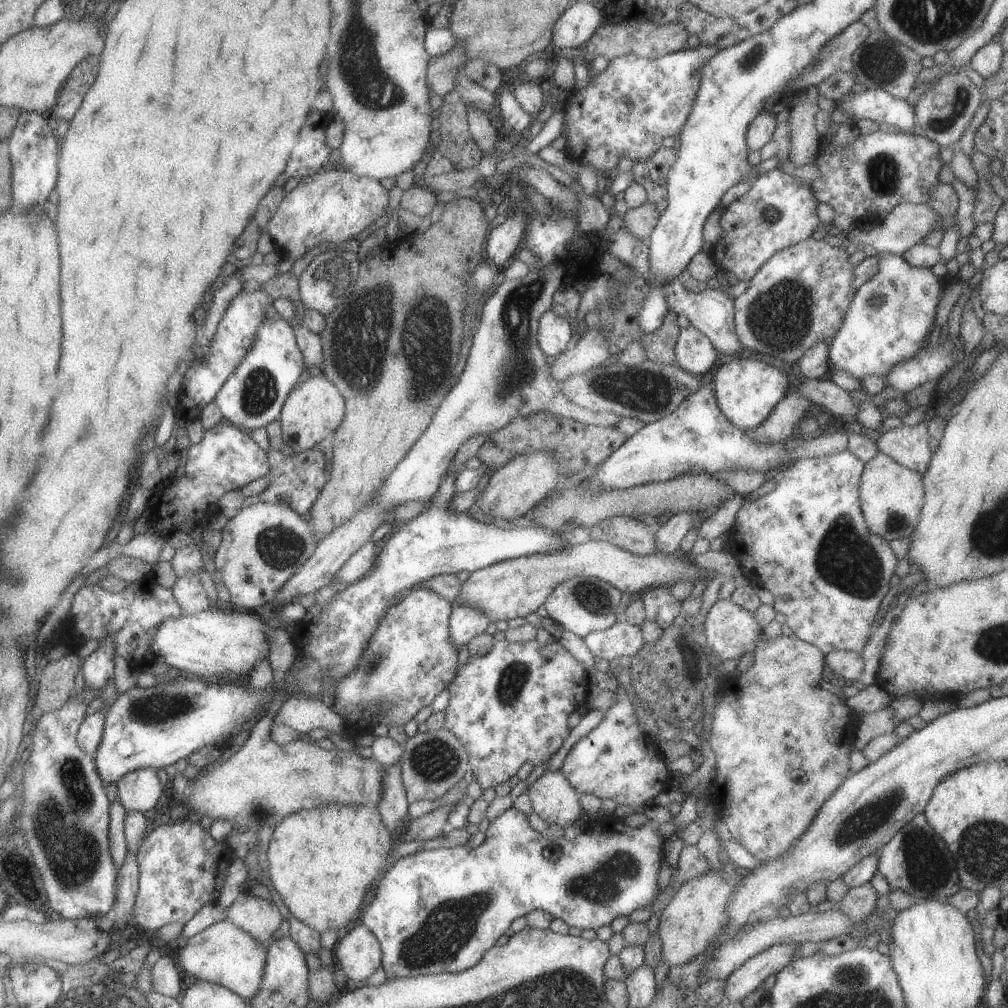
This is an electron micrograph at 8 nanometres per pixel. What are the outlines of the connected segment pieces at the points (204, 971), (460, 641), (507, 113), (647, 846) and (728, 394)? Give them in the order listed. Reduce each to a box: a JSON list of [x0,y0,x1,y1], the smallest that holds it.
[[177,918,267,1002],[447,599,489,652],[497,82,532,136],[359,807,666,980],[708,353,789,431]]

